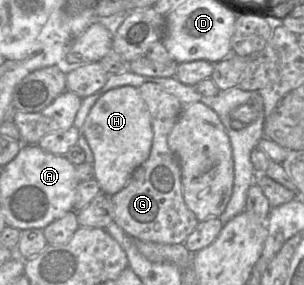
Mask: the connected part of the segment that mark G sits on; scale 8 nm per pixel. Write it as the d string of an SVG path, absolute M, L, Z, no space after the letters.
M147 82L138 88L149 110L153 141L148 159L132 174L125 188L110 196L114 222L129 236L159 244L184 244L199 221L186 206L183 197L181 168L168 146L168 136L176 124L184 105L162 86Z

